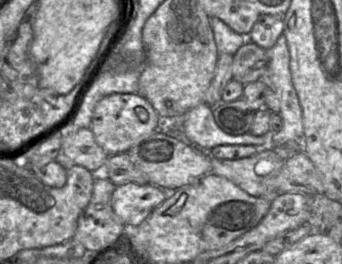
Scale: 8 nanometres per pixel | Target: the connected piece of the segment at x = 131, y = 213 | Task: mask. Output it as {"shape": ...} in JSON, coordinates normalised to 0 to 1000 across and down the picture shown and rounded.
{"shape":[[[368,693],[339,705],[325,780],[333,811],[380,867],[424,837],[488,746],[488,723],[456,701]]]}

